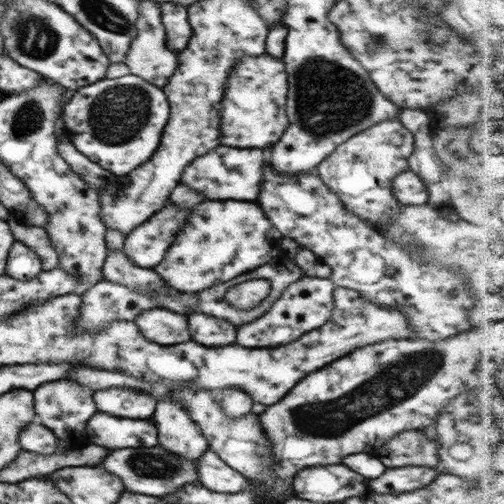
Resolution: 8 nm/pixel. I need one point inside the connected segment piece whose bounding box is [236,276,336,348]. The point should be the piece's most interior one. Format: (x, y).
(306, 305)

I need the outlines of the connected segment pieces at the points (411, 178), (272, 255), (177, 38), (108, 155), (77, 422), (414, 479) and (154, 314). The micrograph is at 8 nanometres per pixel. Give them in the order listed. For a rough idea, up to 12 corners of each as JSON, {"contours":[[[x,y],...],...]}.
{"contours":[[[412,171],[391,181],[399,204],[429,203],[426,185]],[[255,201],[202,202],[154,268],[200,292],[277,259]],[[161,3],[166,46],[183,51],[192,36],[187,7]],[[135,74],[77,89],[65,134],[118,178],[158,148],[170,105]],[[61,379],[34,389],[37,421],[68,450],[98,412],[94,390]],[[430,467],[386,469],[369,479],[378,494],[428,486],[439,472]],[[156,307],[133,321],[150,342],[170,346],[190,340],[182,314]]]}

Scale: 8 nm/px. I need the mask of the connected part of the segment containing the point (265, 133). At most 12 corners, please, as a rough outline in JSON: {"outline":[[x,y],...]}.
{"outline":[[241,58],[222,145],[271,148],[290,125],[283,61]]}

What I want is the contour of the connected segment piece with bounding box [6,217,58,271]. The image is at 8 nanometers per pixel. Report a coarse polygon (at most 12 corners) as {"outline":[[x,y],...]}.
{"outline":[[11,217],[15,241],[40,258],[43,271],[58,268],[58,253],[45,227],[24,226]]}

